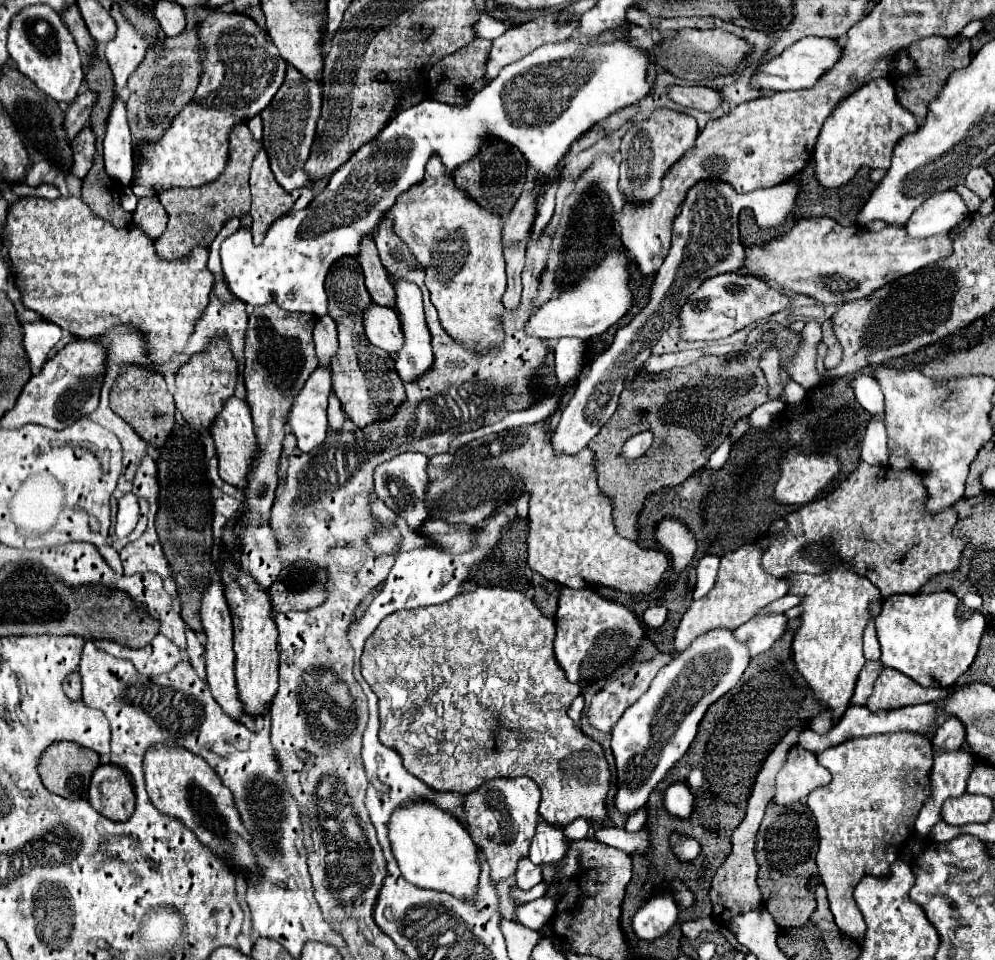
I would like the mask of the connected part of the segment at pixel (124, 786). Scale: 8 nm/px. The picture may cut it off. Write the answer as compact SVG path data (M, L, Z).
M98 765L90 787L88 801L92 807L112 821L126 821L134 811L134 787L128 775L116 765Z

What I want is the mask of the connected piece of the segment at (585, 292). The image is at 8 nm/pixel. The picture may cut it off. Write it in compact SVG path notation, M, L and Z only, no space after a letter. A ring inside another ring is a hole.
M618 253L608 255L574 289L568 289L560 297L550 299L544 305L540 305L526 323L526 335L534 335L538 339L560 339L560 337L590 339L594 335L604 333L610 325L620 321L630 309L632 293L628 289L628 269L626 267L628 267L626 257Z

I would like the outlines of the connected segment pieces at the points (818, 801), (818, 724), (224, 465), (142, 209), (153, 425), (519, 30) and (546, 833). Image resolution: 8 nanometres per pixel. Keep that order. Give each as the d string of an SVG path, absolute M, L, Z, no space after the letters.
M896 731L870 737L854 737L836 747L828 747L826 751L818 753L818 763L832 773L832 781L828 787L814 789L808 795L808 807L816 819L820 839L816 865L820 871L820 879L828 889L828 901L834 921L846 937L860 943L866 931L866 923L860 909L856 907L852 891L864 875L888 875L890 863L898 859L900 845L910 839L914 831L914 821L930 795L932 747L924 735L914 735L912 731Z
M822 711L818 717L814 717L812 723L810 723L810 729L818 731L818 733L826 733L828 729L832 729L832 717L830 717L830 713Z
M230 397L220 415L214 419L214 425L210 425L210 435L214 439L216 447L216 457L218 457L218 473L224 481L236 485L238 489L246 487L246 473L250 471L250 461L254 459L254 453L258 451L254 443L254 429L252 429L252 417L248 403L238 397Z
M142 197L138 199L136 211L132 213L132 223L140 231L144 231L150 237L150 241L156 241L166 229L168 215L162 203L158 203L158 197Z
M126 367L122 375L118 375L116 385L110 391L110 407L118 413L132 429L150 445L162 447L172 425L174 425L174 399L166 387L162 375L154 375L154 371L144 371L146 367Z
M548 13L548 15L532 19L528 23L516 25L512 29L508 29L504 35L496 37L492 41L492 49L486 59L486 81L492 81L494 77L498 77L502 67L506 67L508 63L512 63L516 59L522 59L536 47L568 39L572 35L572 31L578 27L576 21L556 25L554 19L556 19L554 13Z
M544 821L538 823L538 829L536 829L536 835L532 839L532 845L556 845L556 865L560 863L560 859L566 855L566 847L568 847L570 839L566 839L562 835L562 829L560 827L554 827L554 825L548 825Z

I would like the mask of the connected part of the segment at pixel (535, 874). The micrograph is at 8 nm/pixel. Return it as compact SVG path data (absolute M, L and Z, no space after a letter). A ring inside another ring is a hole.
M522 859L522 863L518 863L516 879L518 879L520 889L532 889L534 885L542 881L542 871L538 865L530 863L530 859Z

